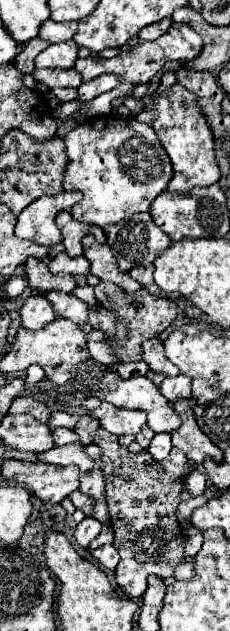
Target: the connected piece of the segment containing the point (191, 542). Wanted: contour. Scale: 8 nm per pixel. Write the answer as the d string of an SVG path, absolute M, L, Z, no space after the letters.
M191 527L185 533L184 553L186 556L195 557L203 544L203 533L195 527Z

